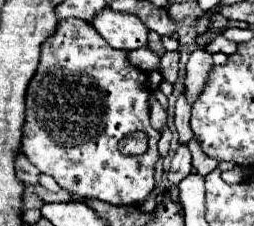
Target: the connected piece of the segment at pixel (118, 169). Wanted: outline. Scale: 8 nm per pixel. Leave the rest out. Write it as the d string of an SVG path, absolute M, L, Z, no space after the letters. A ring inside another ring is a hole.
M61 19L57 31L41 49L41 63L27 89L27 119L23 129L21 151L45 175L51 175L63 189L83 197L99 199L111 205L133 207L145 201L155 189L155 163L159 159L159 131L149 123L149 93L147 73L129 63L129 51L117 51L101 39L101 35L81 19ZM143 131L149 137L149 147L143 155L125 157L117 143L121 137Z

